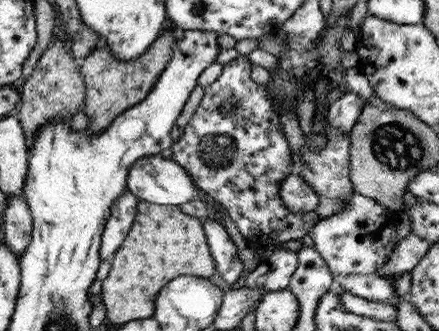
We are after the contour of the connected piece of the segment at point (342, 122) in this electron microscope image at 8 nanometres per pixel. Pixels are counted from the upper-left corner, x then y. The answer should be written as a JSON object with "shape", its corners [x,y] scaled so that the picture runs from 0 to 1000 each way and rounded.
{"shape":[[[793,278],[752,317],[743,369],[784,402],[795,402],[827,335],[834,314],[829,305],[815,287]]]}

